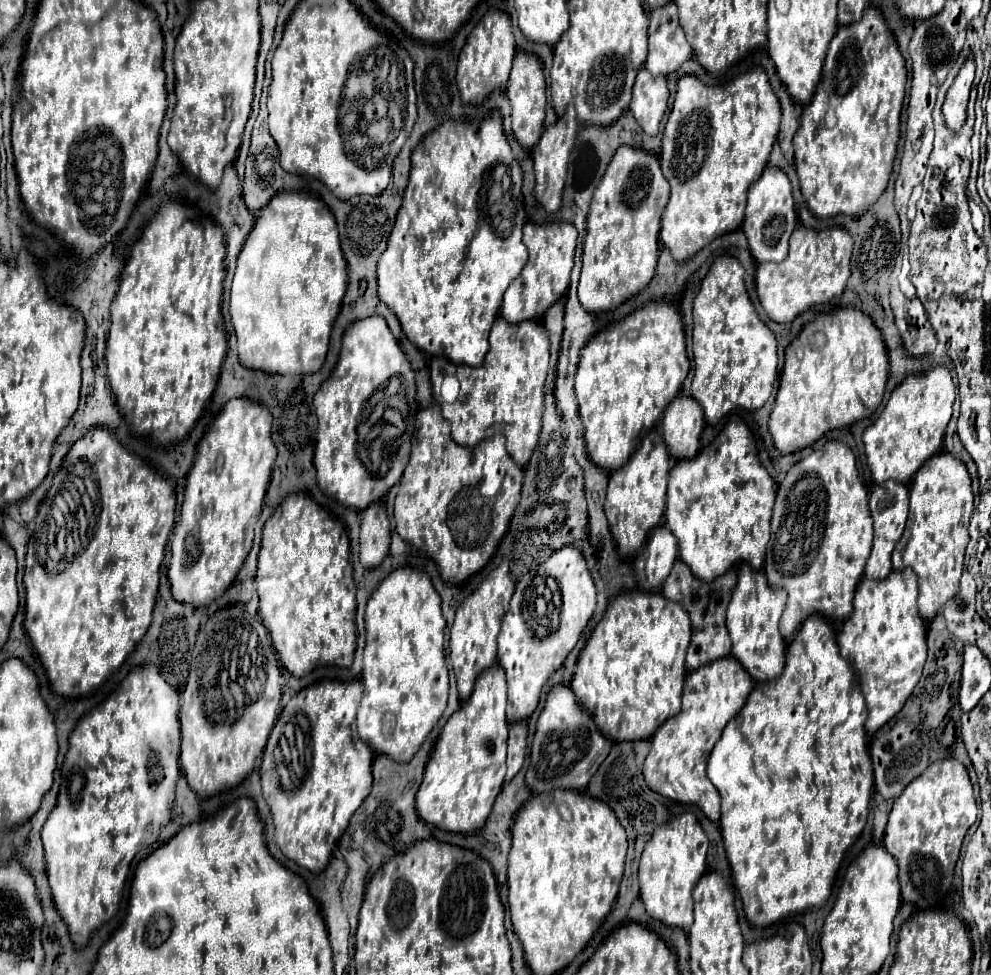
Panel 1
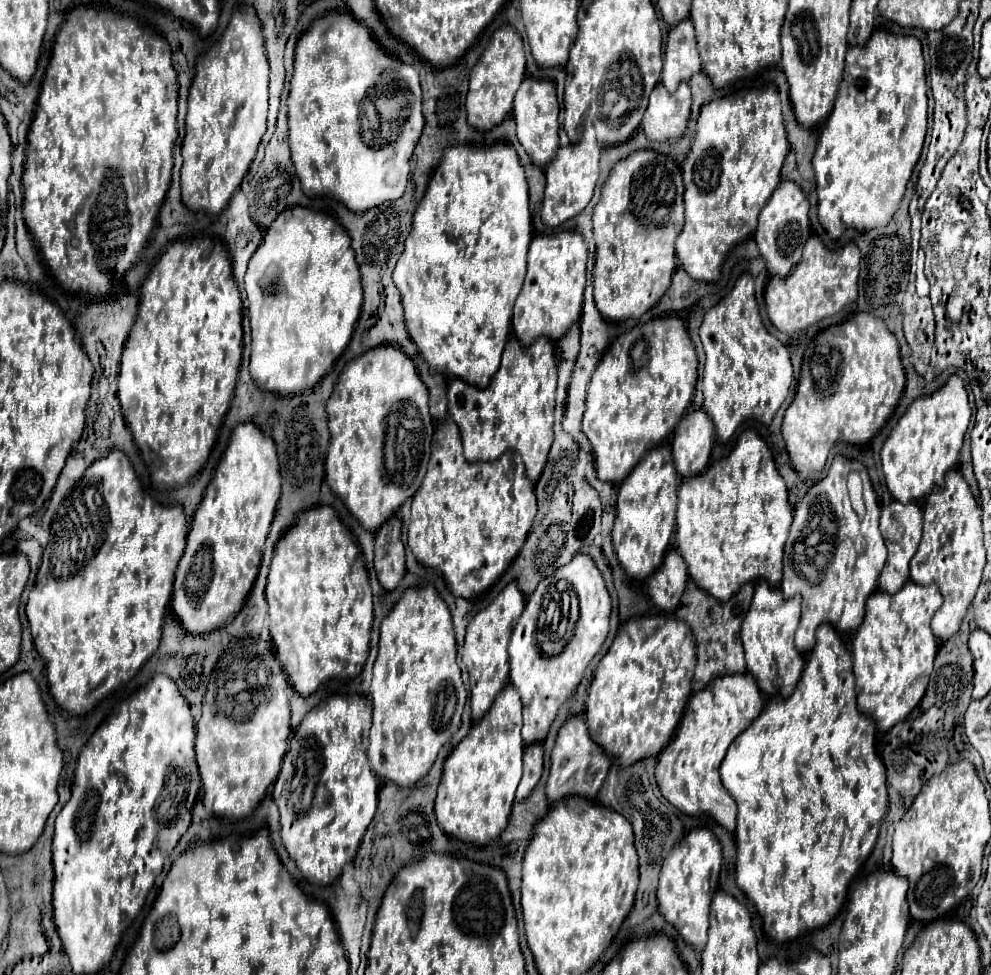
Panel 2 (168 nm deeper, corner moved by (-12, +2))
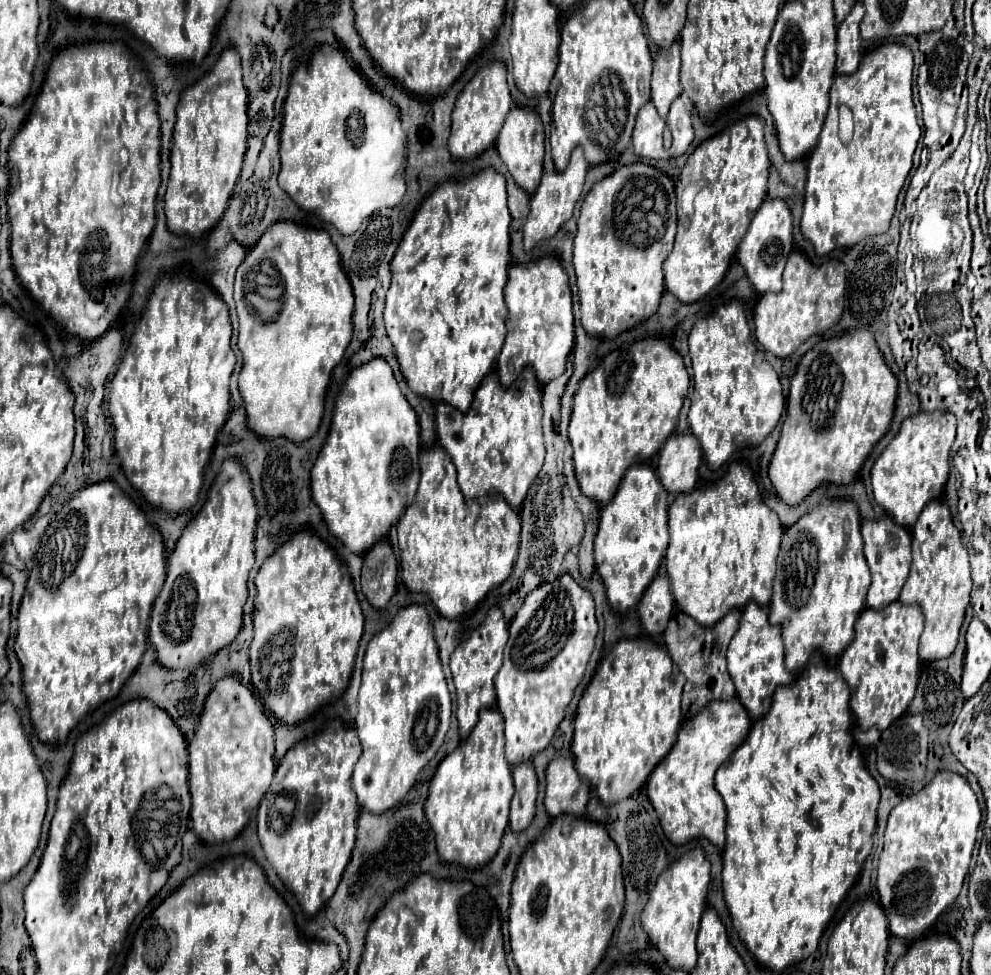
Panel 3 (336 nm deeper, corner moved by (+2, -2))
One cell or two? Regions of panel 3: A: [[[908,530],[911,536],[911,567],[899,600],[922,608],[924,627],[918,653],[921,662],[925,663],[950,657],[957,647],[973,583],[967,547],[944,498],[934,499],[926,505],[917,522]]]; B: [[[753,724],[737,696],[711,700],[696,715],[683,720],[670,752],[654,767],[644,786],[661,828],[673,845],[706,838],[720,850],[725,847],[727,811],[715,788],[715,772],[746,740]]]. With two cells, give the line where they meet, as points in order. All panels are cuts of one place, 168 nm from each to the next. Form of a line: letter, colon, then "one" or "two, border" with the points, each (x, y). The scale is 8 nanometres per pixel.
A: one
B: one

